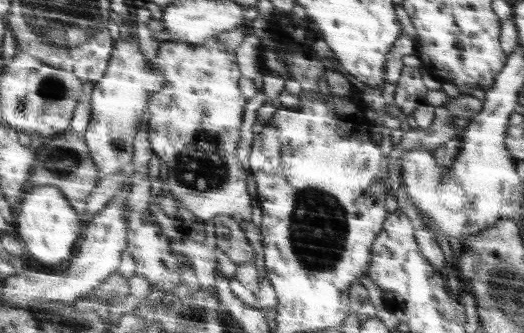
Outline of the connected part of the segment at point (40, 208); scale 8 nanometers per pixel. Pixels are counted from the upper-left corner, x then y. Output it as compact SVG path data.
M37 186L28 190L17 217L19 234L26 246L26 253L29 252L33 258L49 266L74 258L75 248L85 235L85 222L81 220L81 216L58 186Z

